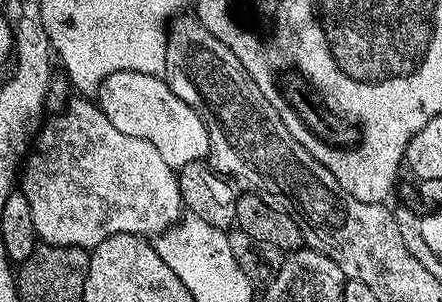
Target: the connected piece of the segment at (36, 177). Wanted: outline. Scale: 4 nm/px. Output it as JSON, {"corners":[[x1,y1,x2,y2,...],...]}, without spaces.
{"corners":[[80,95,73,96,73,98,73,101,57,117,49,116,41,124,40,132,36,134,34,144,22,165,22,192,26,195,26,200,30,202,30,211,34,211,34,231,37,238,46,245,65,245,90,251,98,243,102,243,102,239,110,239,110,235,136,233,139,237,152,239,161,233,167,233,181,220,185,212,177,170,168,166,166,159,162,159,162,155,158,155,154,143,146,143,146,139,138,139,134,135,125,135,122,131,118,131,118,127,114,127,114,123,106,119,106,115,100,110,95,100,85,99]]}

